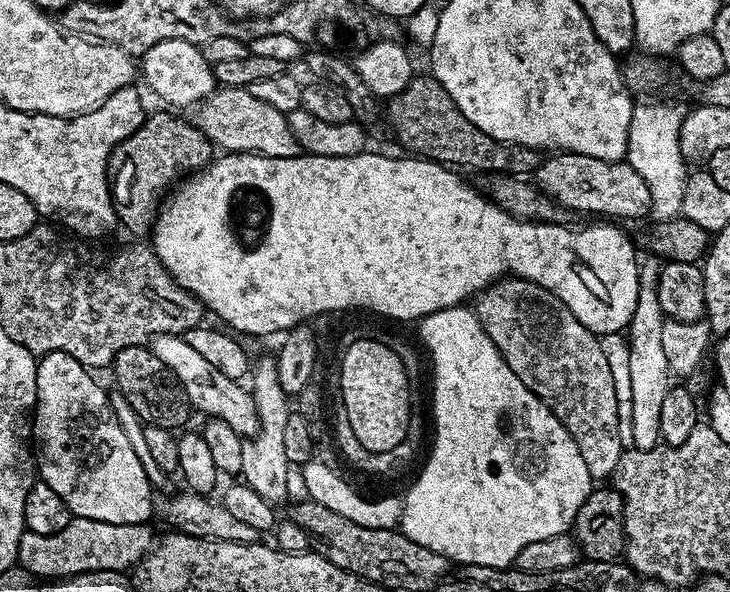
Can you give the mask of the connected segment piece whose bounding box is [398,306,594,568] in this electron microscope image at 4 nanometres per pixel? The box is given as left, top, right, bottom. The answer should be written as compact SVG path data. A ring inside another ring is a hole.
M471 307L438 310L419 321L418 328L429 354L432 355L432 376L436 379L432 384L432 416L436 419L436 441L432 444L432 453L429 454L420 477L409 486L408 493L403 493L399 531L403 532L406 538L418 542L418 546L426 546L426 550L442 554L449 562L456 563L457 560L457 565L460 566L473 564L507 568L515 565L516 556L522 550L522 546L530 546L530 542L539 542L542 538L563 536L571 529L582 502L586 502L594 487L590 470L586 470L586 462L582 454L578 454L578 446L566 430L566 426L562 426L560 419L525 386L522 378L518 378L518 374L514 374L514 370L506 366L502 354L494 346L494 342L490 342L482 322Z

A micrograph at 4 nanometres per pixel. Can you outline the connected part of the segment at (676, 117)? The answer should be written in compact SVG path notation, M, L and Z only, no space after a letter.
M640 104L632 110L626 162L642 176L648 187L650 216L653 221L675 220L680 216L684 184L690 172L682 158L680 131L685 109L676 104Z

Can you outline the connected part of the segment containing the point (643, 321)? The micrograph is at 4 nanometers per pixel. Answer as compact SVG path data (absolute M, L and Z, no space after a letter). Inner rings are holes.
M654 263L640 264L640 289L638 302L634 306L632 320L626 329L630 356L630 398L633 404L633 444L638 450L650 450L661 443L658 418L662 415L662 398L666 398L670 387L670 371L665 351L662 350L661 333L666 319L662 306L658 306L656 283L659 267Z

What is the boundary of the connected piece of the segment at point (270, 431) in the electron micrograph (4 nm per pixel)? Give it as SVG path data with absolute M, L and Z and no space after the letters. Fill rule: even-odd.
M275 359L260 360L257 364L255 361L250 372L251 380L250 391L257 406L260 429L255 436L244 440L240 476L243 483L248 484L250 490L254 490L254 494L262 494L262 498L266 498L268 504L280 506L280 503L288 496L290 465L282 443L282 434L286 431L286 418L290 414L290 408L288 408L290 396L282 390Z

